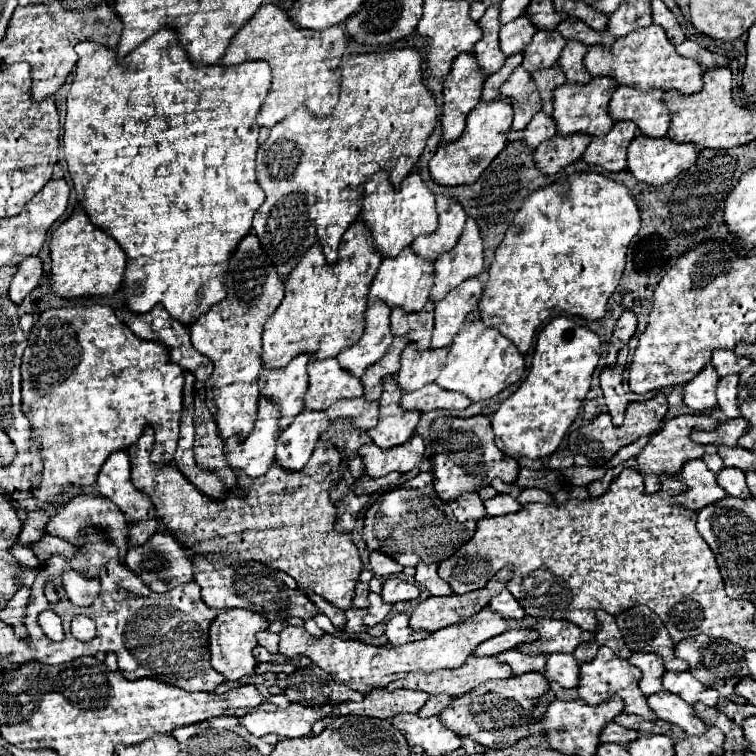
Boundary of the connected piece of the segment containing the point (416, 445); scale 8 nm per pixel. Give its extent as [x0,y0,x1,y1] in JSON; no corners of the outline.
[359,435,425,477]

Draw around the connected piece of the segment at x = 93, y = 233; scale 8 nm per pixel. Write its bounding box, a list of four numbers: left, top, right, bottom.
[49,211,127,299]

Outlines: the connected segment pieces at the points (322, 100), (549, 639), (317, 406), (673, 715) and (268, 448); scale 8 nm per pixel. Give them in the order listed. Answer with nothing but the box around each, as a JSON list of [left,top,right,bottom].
[[223,5,347,127],[519,619,595,655],[305,359,363,411],[647,691,707,735],[225,399,279,479]]

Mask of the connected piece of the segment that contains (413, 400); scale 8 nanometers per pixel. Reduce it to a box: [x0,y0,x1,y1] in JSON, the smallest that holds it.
[401,383,471,413]

